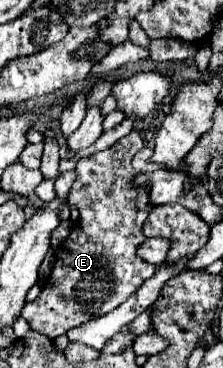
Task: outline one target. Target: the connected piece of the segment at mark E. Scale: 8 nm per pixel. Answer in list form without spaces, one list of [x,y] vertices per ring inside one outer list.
[[[131,130],[111,148],[77,162],[77,180],[73,182],[67,202],[75,204],[79,220],[67,240],[57,248],[53,272],[41,294],[21,310],[27,324],[47,338],[63,336],[71,326],[115,310],[155,274],[157,266],[137,256],[137,248],[145,242],[141,232],[143,222],[153,210],[147,186],[133,184],[137,172],[131,166],[131,158],[141,148],[141,134]]]

